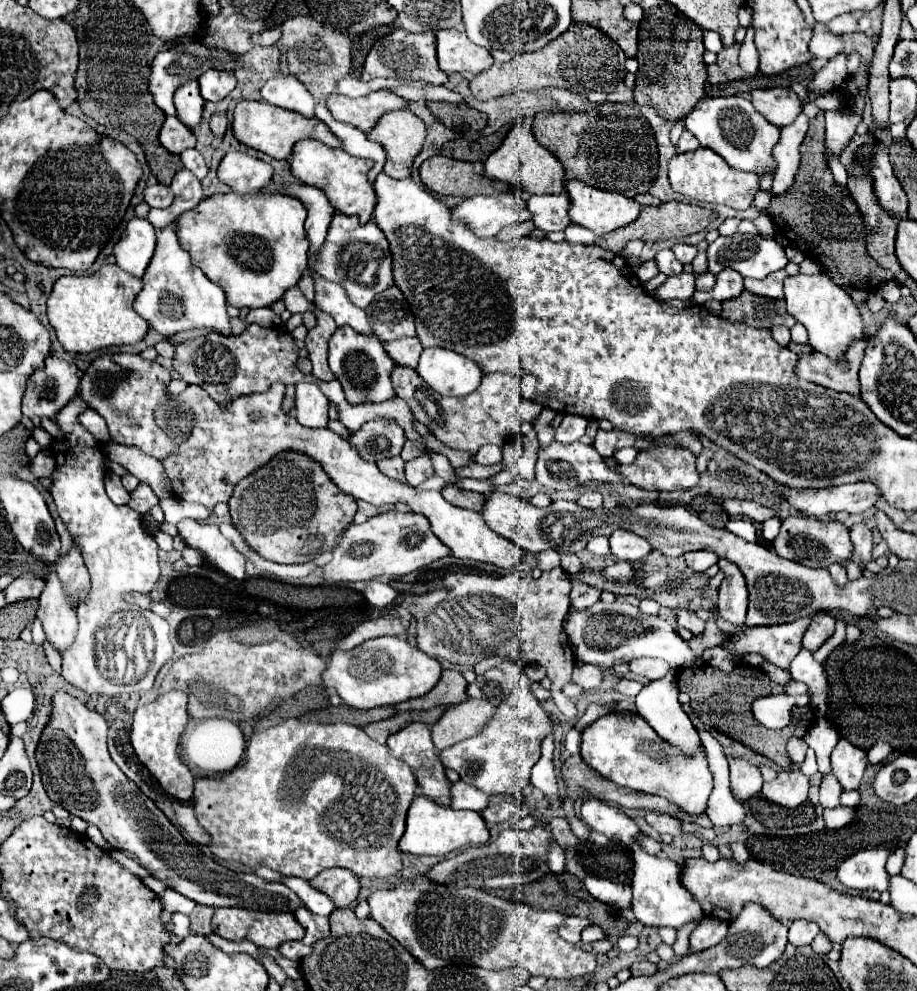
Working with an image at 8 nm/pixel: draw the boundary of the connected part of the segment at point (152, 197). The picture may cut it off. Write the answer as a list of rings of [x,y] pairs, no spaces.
[[[155,184],[155,186],[145,188],[145,202],[151,208],[167,208],[167,206],[171,206],[171,202],[173,202],[171,188],[167,188],[163,184]]]

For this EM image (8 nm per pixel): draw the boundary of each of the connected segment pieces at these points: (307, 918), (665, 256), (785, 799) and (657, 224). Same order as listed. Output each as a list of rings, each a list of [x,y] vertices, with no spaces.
[[[307,908],[295,910],[295,918],[305,928],[305,938],[303,938],[305,944],[311,946],[313,942],[317,942],[321,938],[327,938],[327,934],[329,934],[329,918],[315,916]]]
[[[661,250],[661,252],[657,252],[657,254],[655,254],[655,262],[657,262],[657,268],[659,268],[663,274],[667,274],[667,276],[671,276],[671,274],[681,274],[681,272],[683,272],[683,264],[675,258],[673,250]]]
[[[781,770],[773,782],[765,782],[761,796],[785,808],[799,808],[807,800],[809,780],[801,770]]]
[[[665,202],[661,206],[651,206],[651,208],[643,208],[639,218],[619,230],[613,230],[611,234],[605,234],[601,238],[597,238],[595,242],[601,246],[601,248],[607,248],[611,252],[621,252],[625,248],[625,244],[629,240],[645,240],[645,242],[657,242],[657,240],[669,240],[669,238],[675,238],[675,240],[681,240],[689,234],[695,234],[695,232],[701,232],[705,230],[713,220],[717,218],[717,212],[709,210],[709,208],[703,208],[703,206],[695,206],[695,204],[683,204],[683,202]]]

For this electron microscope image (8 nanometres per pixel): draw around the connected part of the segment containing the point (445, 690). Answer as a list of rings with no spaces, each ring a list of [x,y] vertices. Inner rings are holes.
[[[443,670],[439,684],[425,696],[411,698],[407,702],[397,704],[395,708],[399,712],[405,710],[427,710],[433,706],[453,706],[467,700],[467,682],[461,676],[461,672],[455,670]]]

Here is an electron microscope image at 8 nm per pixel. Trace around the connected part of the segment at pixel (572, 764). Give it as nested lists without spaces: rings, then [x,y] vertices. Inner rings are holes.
[[[579,754],[571,756],[571,758],[563,764],[563,768],[561,768],[561,776],[563,776],[563,782],[565,782],[565,790],[567,790],[567,798],[564,798],[563,803],[565,817],[570,824],[571,830],[581,841],[587,840],[590,834],[589,827],[580,821],[574,812],[574,802],[575,800],[579,800],[581,790],[585,790],[585,794],[593,794],[593,796],[601,798],[601,800],[603,800],[603,802],[607,802],[607,804],[617,804],[617,806],[621,806],[621,808],[643,808],[643,810],[655,810],[655,812],[663,812],[663,814],[677,816],[681,822],[693,822],[693,824],[697,824],[697,826],[701,826],[701,828],[714,827],[714,825],[711,824],[711,820],[707,818],[707,814],[705,814],[705,812],[703,812],[703,814],[683,814],[675,804],[667,802],[665,798],[659,798],[659,796],[653,796],[653,794],[635,792],[635,790],[629,790],[629,788],[621,788],[621,786],[613,784],[611,780],[605,780],[605,778],[603,778],[603,776],[599,776],[593,768],[589,768],[589,766],[581,760],[581,756],[579,756]]]

